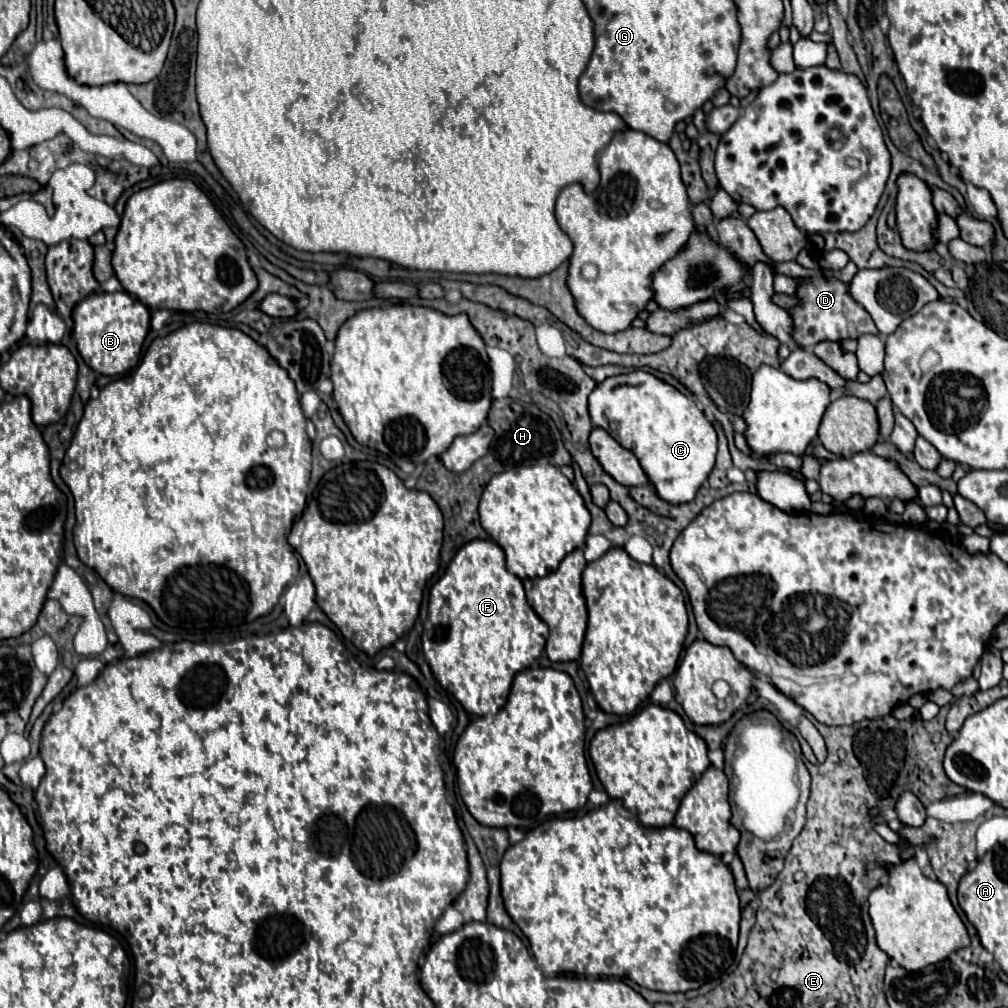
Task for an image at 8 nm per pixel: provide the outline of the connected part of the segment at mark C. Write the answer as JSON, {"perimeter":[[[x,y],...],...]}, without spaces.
{"perimeter":[[[645,375],[639,385],[617,385],[613,387],[613,381],[607,379],[595,387],[595,391],[589,395],[589,415],[595,427],[605,429],[621,447],[629,449],[641,463],[641,469],[645,471],[649,483],[653,485],[653,491],[659,499],[667,503],[689,503],[695,499],[699,487],[709,477],[715,455],[717,455],[717,433],[713,425],[707,421],[701,409],[697,409],[695,401],[685,397],[675,387],[659,381],[653,375]]]}

